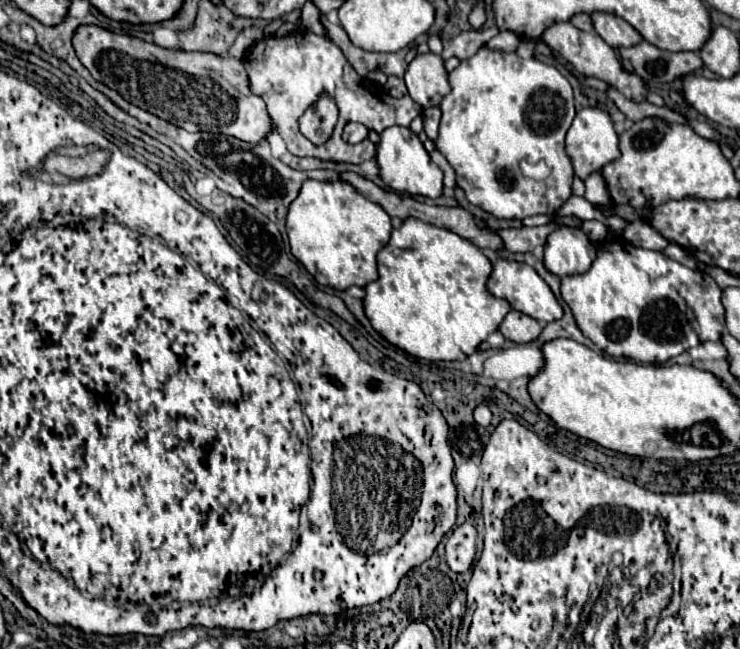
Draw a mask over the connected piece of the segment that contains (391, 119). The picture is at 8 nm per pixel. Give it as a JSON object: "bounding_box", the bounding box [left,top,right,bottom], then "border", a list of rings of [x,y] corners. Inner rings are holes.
{"bounding_box":[244,31,422,163],"border":[[[298,31],[296,35],[286,35],[286,37],[264,37],[244,59],[244,67],[250,75],[252,93],[264,99],[274,129],[284,139],[288,151],[298,157],[364,163],[368,159],[374,159],[374,143],[350,145],[342,141],[342,129],[346,121],[358,121],[370,129],[384,131],[386,127],[392,125],[408,127],[410,121],[422,113],[422,107],[410,95],[394,99],[388,93],[384,93],[378,85],[368,83],[366,79],[356,75],[356,71],[352,71],[352,65],[344,59],[340,47],[336,47],[330,39],[308,31]],[[362,83],[364,83],[364,97],[362,97]],[[324,91],[334,99],[340,115],[332,137],[324,145],[314,145],[300,133],[298,119],[308,107],[312,107],[312,103],[320,99]]]}

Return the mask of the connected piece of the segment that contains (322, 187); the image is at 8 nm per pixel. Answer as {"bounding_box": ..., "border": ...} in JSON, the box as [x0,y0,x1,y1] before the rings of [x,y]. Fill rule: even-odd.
{"bounding_box":[286,181,390,291],"border":[[[304,181],[286,215],[286,233],[292,255],[306,267],[316,283],[338,291],[352,285],[364,287],[378,279],[376,255],[388,243],[390,231],[390,215],[346,181]]]}

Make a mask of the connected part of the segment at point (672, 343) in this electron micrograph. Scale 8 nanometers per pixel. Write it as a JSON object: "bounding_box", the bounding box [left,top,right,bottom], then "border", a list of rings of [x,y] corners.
{"bounding_box":[560,241,724,363],"border":[[[628,241],[604,243],[600,245],[598,257],[590,271],[562,277],[560,293],[584,337],[588,337],[608,355],[626,357],[638,363],[666,363],[668,359],[684,353],[690,347],[690,339],[718,341],[724,327],[724,307],[720,303],[722,289],[716,285],[716,281],[708,273],[688,267],[678,267],[674,271],[674,263],[676,261],[668,259],[660,251],[640,249]]]}

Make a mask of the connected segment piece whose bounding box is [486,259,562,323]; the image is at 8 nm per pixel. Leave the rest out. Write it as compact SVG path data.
M496 259L492 263L492 273L486 281L486 287L494 297L506 299L512 309L516 309L516 311L540 321L540 323L550 323L550 321L556 321L562 317L562 307L556 301L554 293L544 283L544 279L526 263L516 263L510 259Z

